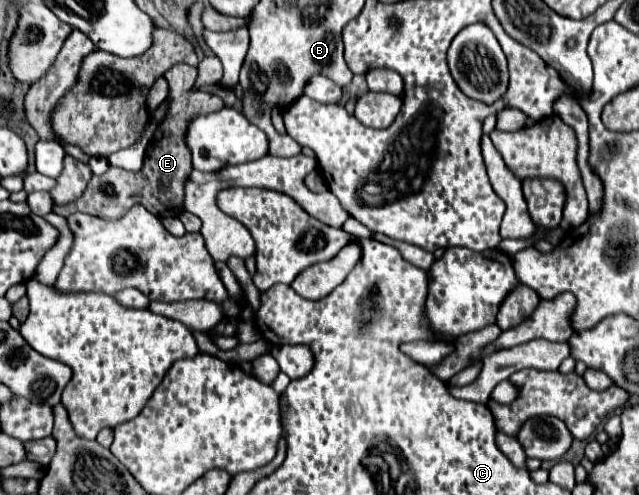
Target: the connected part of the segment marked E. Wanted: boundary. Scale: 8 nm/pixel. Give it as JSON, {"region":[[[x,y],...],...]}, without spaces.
{"region":[[[185,63],[173,65],[165,75],[165,79],[169,84],[169,95],[167,97],[167,113],[165,119],[159,123],[153,139],[147,145],[145,151],[145,173],[133,173],[133,171],[125,171],[119,167],[111,167],[107,173],[99,175],[99,177],[91,177],[91,181],[87,183],[87,195],[81,195],[79,199],[75,199],[75,209],[81,213],[91,213],[95,217],[101,219],[109,219],[115,221],[119,217],[123,217],[133,205],[145,205],[147,211],[151,211],[157,217],[175,217],[181,213],[181,203],[183,203],[183,185],[187,181],[187,175],[191,173],[191,153],[187,151],[187,145],[183,143],[183,135],[187,129],[187,123],[191,117],[199,115],[199,113],[207,113],[207,111],[215,111],[219,107],[223,107],[225,103],[211,93],[205,91],[195,91],[195,77],[197,77],[197,69]]]}

